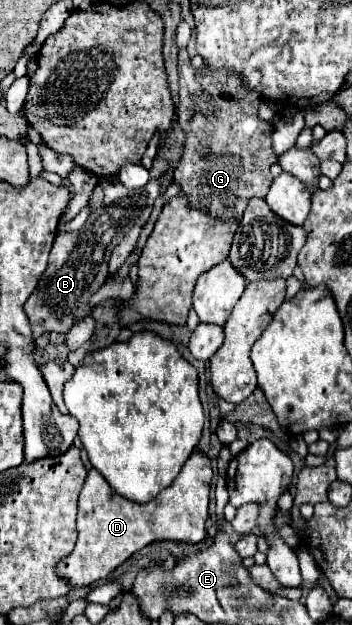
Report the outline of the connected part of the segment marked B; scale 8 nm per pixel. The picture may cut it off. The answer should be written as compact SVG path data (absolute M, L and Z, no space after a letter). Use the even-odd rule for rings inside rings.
M167 173L161 179L151 179L141 189L127 189L121 185L117 177L103 179L101 183L105 191L103 205L89 215L87 223L79 231L57 233L45 277L41 277L35 293L25 303L25 313L29 317L35 339L45 331L67 333L73 323L81 321L81 317L87 311L89 297L103 285L107 277L111 249L121 241L121 237L131 227L135 225L143 227L147 223L153 209L153 201L161 191L165 191L171 185L171 181L173 173Z

